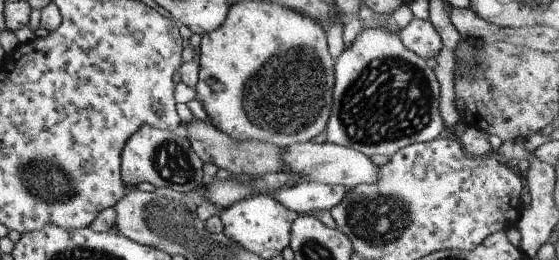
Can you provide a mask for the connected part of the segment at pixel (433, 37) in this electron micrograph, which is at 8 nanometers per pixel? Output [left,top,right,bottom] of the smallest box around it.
[398,17,442,60]

